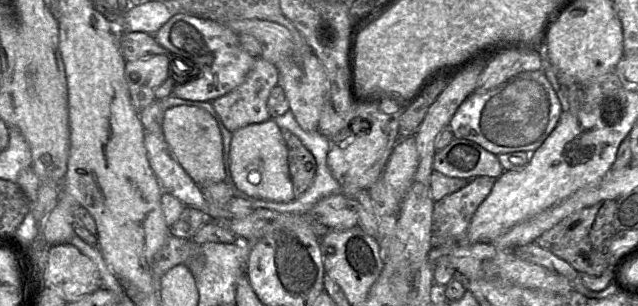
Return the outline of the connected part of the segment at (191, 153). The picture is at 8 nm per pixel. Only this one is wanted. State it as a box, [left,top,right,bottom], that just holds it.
[163,105,226,187]

